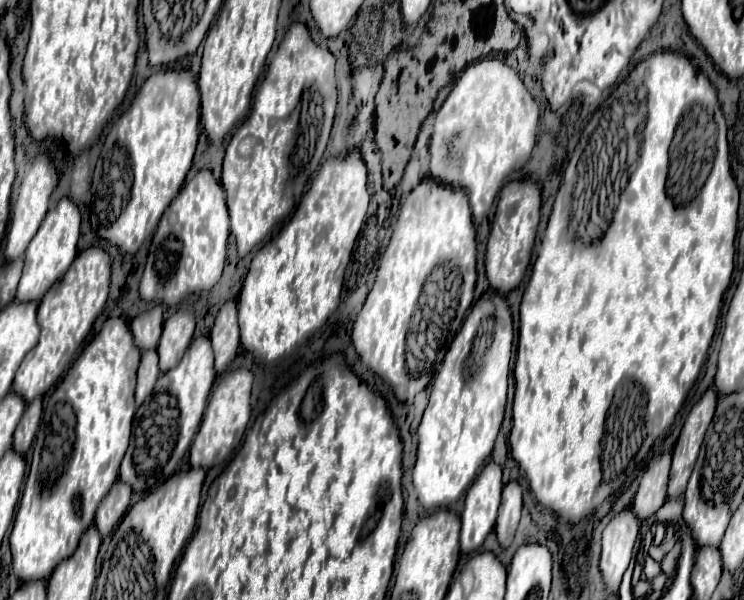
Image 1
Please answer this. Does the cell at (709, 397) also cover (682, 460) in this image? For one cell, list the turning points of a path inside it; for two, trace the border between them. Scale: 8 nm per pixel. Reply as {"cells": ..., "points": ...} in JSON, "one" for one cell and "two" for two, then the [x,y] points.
{"cells":"one","points":[[694,419]]}

